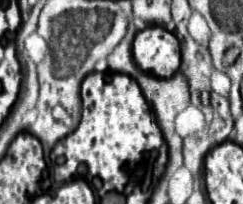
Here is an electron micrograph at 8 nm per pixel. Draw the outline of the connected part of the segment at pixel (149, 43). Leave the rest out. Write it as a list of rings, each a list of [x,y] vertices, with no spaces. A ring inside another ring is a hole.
[[[158,25],[138,31],[132,51],[136,65],[156,77],[168,79],[180,67],[180,43],[176,35]]]

